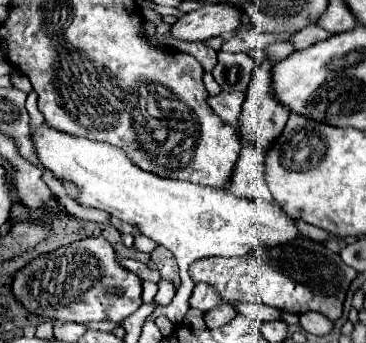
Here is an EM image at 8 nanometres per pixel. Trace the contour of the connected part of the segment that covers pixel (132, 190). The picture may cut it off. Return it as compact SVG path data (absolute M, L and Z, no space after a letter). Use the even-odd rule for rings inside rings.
M49 125L31 131L31 141L41 165L47 167L57 181L69 181L79 189L75 201L81 207L103 209L111 217L135 225L145 237L167 247L175 255L181 271L181 285L173 303L167 307L159 305L153 313L157 317L167 315L173 323L183 321L189 311L189 295L193 291L193 281L189 277L191 263L203 257L243 257L257 247L279 247L303 237L295 219L277 205L237 197L225 189L157 177L135 167L123 149L109 143L67 135Z

